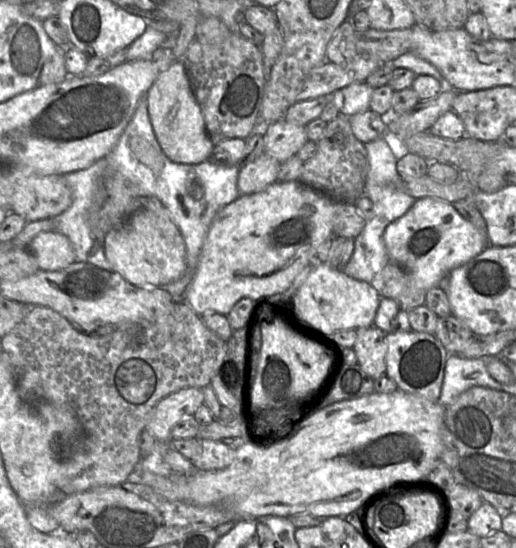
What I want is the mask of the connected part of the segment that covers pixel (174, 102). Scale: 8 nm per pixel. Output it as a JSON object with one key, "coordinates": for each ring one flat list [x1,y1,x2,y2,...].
{"coordinates":[[175,60,162,71,146,93,149,119,163,153,179,164,200,164,210,159,214,144,206,131,205,120,184,64]]}

